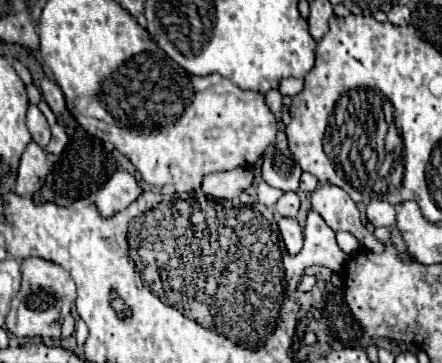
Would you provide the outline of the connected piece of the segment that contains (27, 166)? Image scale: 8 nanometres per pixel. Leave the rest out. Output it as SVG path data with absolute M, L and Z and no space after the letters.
M30 142L20 158L20 168L18 168L18 182L16 182L16 194L18 196L32 196L44 186L48 174L48 164L46 164L46 152Z

